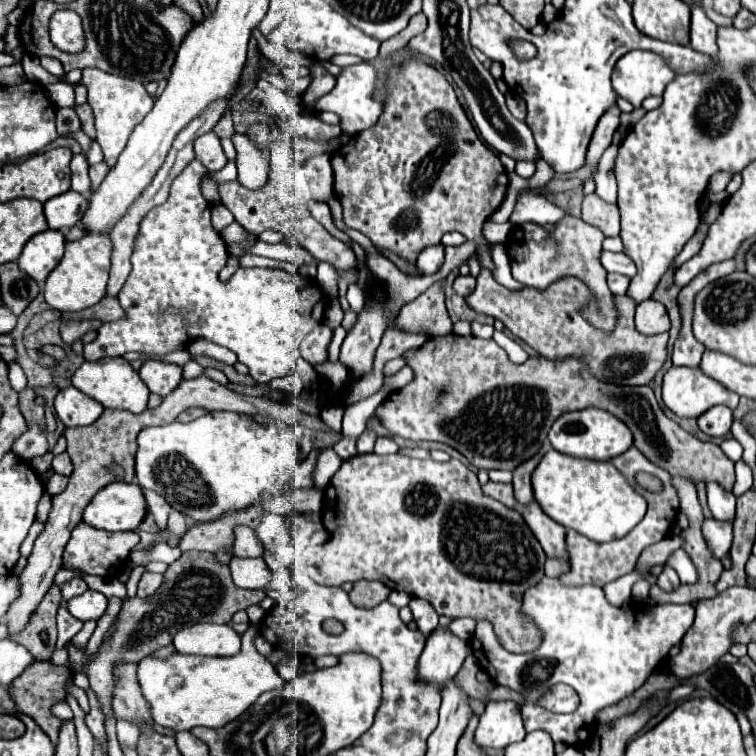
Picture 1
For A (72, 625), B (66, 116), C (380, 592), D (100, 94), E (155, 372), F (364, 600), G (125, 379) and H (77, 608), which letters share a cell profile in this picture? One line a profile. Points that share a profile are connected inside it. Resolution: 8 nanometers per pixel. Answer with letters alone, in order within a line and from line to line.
A
B
C F
D
E
G
H

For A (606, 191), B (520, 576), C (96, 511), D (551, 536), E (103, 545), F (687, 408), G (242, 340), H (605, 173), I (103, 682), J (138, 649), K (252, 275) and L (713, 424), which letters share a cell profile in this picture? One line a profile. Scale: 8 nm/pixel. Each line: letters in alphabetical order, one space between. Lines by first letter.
A H
B
C
D
E
F
G K
I J
L

